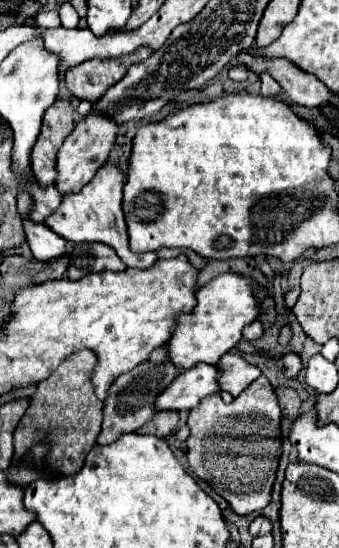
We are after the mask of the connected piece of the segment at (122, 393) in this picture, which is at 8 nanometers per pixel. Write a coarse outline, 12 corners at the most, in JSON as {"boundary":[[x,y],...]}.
{"boundary":[[165,346],[117,378],[97,444],[155,416],[153,402],[179,372]]}

